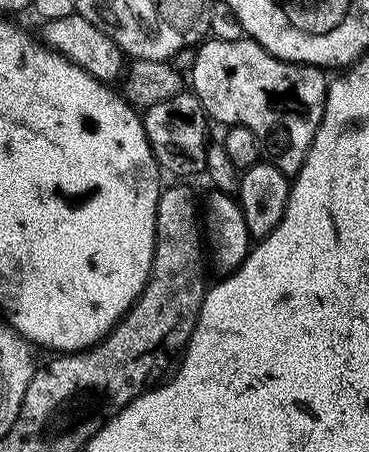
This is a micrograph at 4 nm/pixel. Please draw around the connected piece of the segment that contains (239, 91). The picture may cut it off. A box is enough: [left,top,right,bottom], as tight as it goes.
[190,39,329,175]

